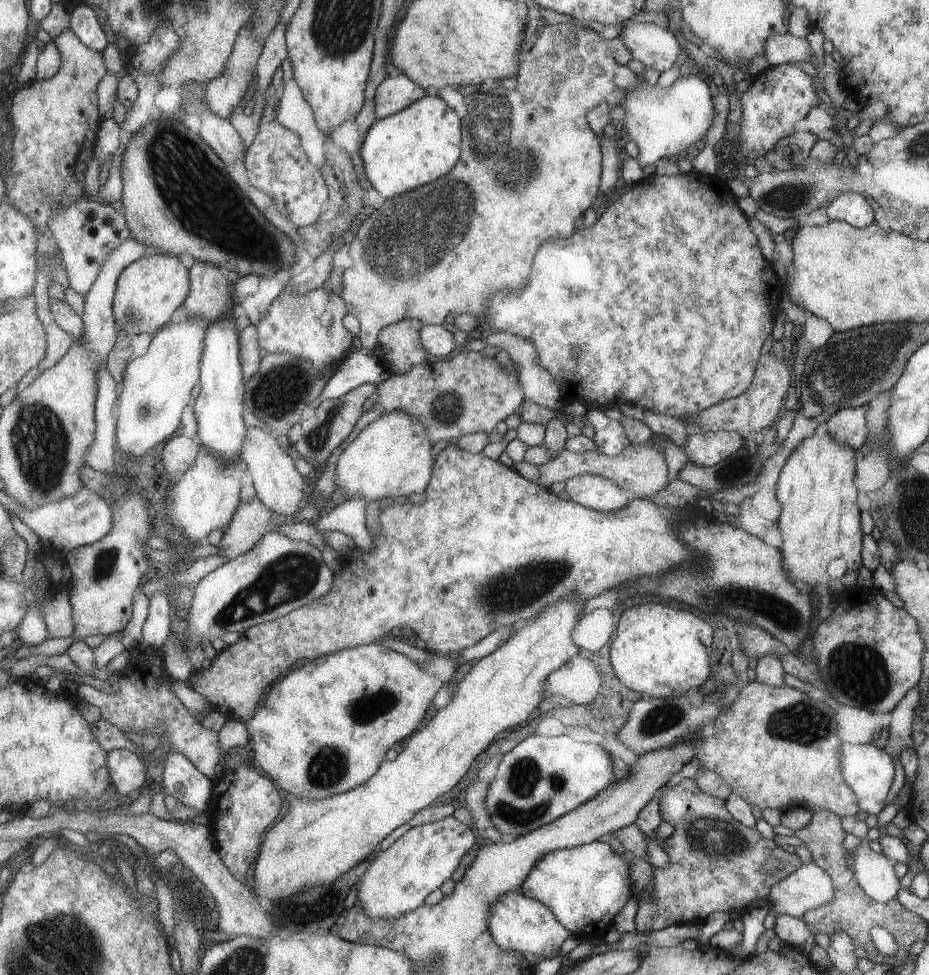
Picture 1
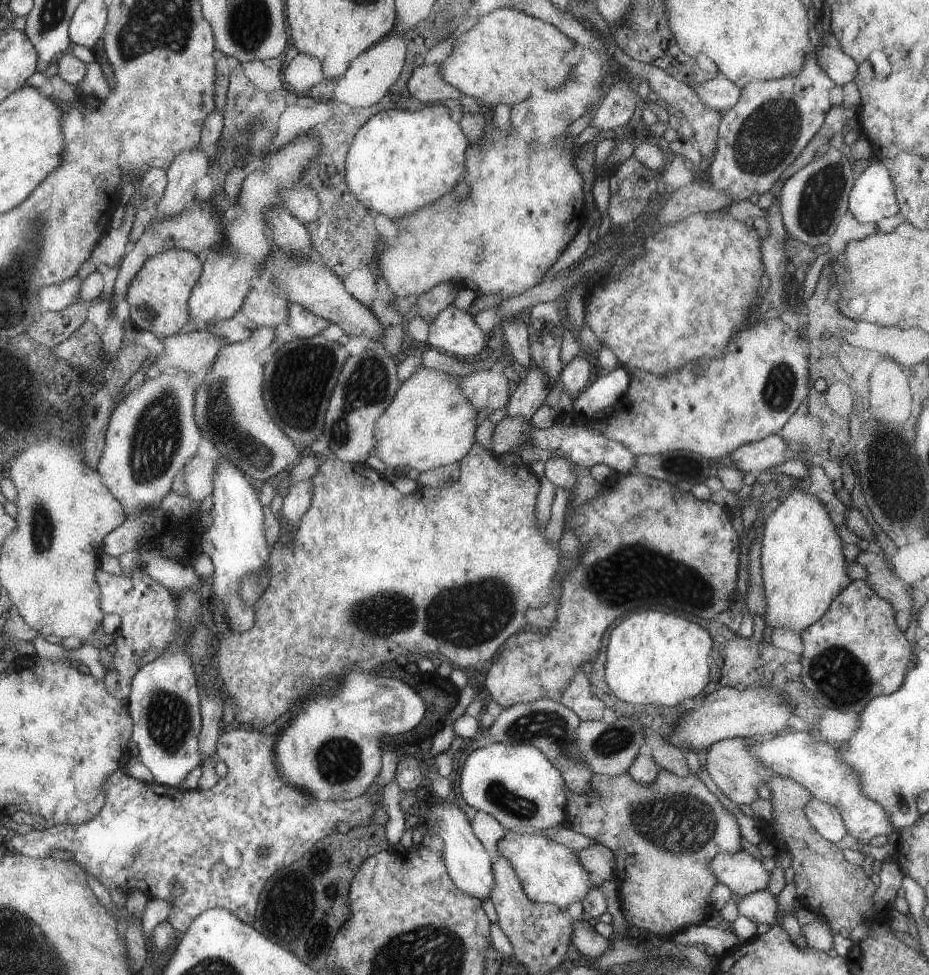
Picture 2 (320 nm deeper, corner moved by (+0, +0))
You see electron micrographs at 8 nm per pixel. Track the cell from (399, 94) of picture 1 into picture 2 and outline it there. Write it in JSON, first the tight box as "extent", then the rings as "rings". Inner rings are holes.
{"extent":[402,64,459,105],"rings":[[[437,64],[420,65],[412,69],[411,76],[402,89],[404,97],[415,98],[425,105],[443,104],[444,101],[457,99],[459,91],[441,80]]]}

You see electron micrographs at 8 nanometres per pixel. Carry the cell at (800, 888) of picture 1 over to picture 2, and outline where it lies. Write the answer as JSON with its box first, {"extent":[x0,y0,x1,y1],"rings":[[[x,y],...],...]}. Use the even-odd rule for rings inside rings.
{"extent":[708,850,769,898],"rings":[[[743,850],[735,854],[719,853],[708,862],[708,869],[719,883],[723,883],[738,898],[768,887],[769,872],[761,861]]]}

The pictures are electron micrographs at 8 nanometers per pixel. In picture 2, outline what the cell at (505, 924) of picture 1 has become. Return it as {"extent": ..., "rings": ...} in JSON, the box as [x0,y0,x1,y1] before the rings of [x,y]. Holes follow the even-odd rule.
{"extent":[427,800,495,901],"rings":[[[431,800],[429,812],[427,812],[427,826],[433,834],[435,843],[441,848],[445,868],[457,888],[480,901],[482,898],[488,898],[495,880],[492,860],[485,852],[481,842],[475,838],[464,811],[458,806],[445,802],[445,800]]]}

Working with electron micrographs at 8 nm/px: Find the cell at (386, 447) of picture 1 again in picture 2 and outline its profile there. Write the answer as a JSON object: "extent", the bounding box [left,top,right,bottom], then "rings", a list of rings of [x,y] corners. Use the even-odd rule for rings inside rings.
{"extent":[370,365,475,474],"rings":[[[420,365],[397,388],[391,403],[373,422],[375,446],[370,454],[378,458],[385,469],[413,469],[420,474],[457,463],[469,453],[473,445],[475,410],[461,396],[457,378],[457,375]]]}

